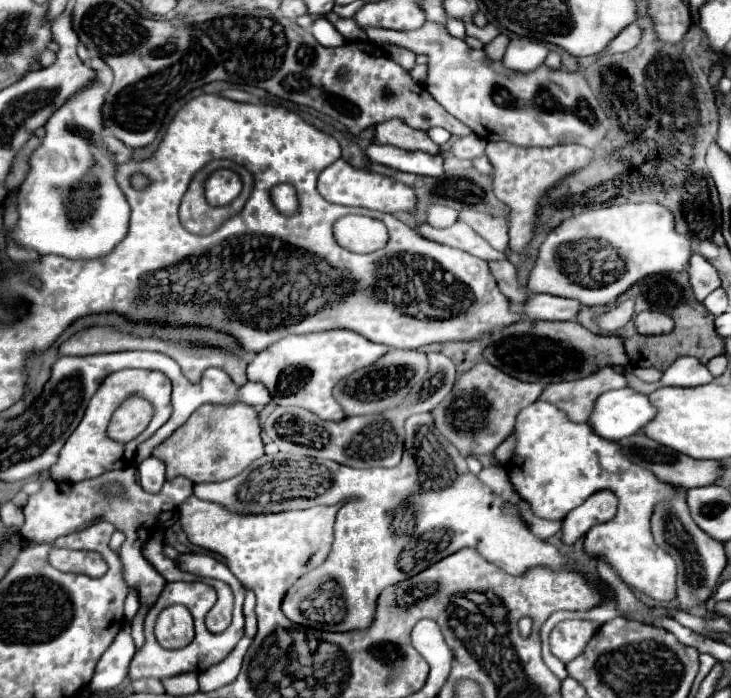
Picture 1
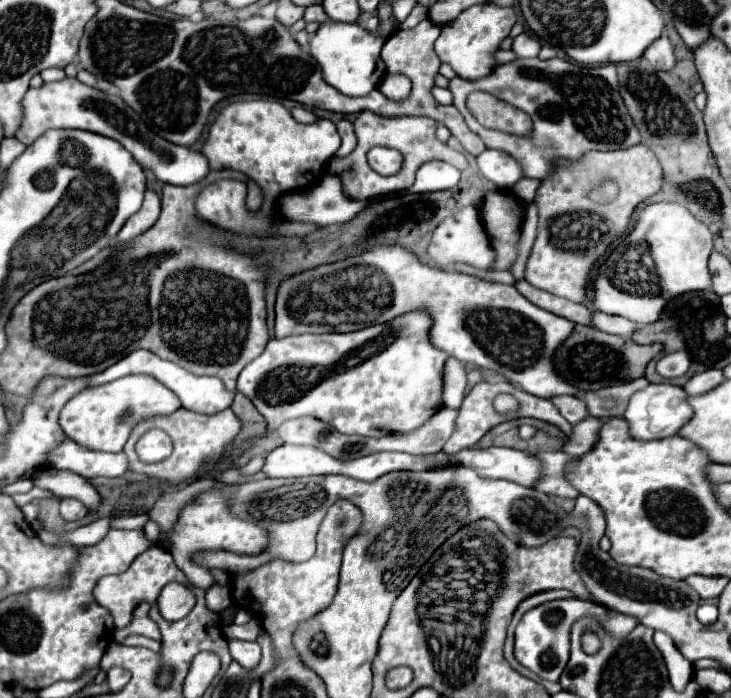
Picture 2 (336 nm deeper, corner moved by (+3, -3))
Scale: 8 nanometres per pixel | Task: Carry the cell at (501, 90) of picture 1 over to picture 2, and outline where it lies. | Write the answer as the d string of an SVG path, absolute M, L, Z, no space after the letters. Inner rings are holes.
M517 59L497 65L489 77L479 81L455 77L449 81L449 91L453 93L453 105L459 109L469 129L475 131L487 147L501 149L511 157L517 157L525 177L531 179L545 179L553 173L557 159L581 159L587 151L627 149L641 143L641 133L621 99L615 65L587 67L567 59ZM473 91L487 91L525 111L533 121L531 133L527 137L519 137L485 129L465 107L467 95Z

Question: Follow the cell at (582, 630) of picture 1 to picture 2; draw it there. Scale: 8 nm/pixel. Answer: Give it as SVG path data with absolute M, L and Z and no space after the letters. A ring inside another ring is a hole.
M575 597L547 601L547 603L541 603L541 605L533 607L531 611L527 611L521 617L521 621L515 629L515 647L513 647L515 659L523 667L537 673L541 679L557 681L561 671L565 669L565 665L569 661L569 629L573 625L573 621L583 617L583 615L595 615L605 625L605 629L609 629L611 635L615 635L615 637L617 635L625 637L627 631L631 631L633 625L639 623L635 617L625 617L621 613L613 613L611 609L605 609L603 605L581 601L581 599L575 599Z

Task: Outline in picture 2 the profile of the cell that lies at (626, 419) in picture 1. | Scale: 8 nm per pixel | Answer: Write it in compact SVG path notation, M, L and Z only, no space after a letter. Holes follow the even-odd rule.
M647 385L645 389L637 391L625 411L625 419L629 421L631 435L635 439L665 439L677 435L677 431L693 417L691 405L687 403L687 393L675 385Z

